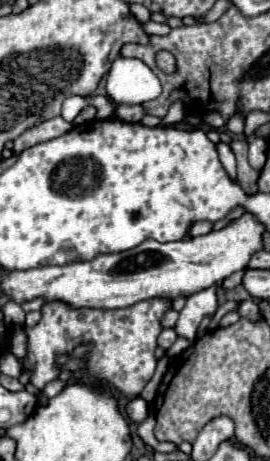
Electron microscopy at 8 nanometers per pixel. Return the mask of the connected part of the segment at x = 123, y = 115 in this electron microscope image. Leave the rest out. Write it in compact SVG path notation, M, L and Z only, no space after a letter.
M118 106L116 116L122 122L140 122L140 118L144 116L144 110L142 106Z

